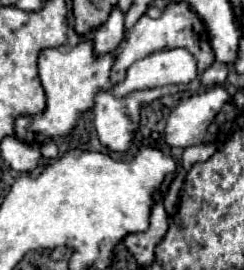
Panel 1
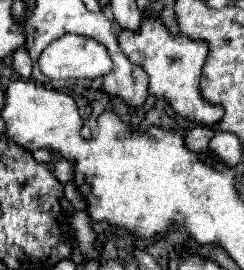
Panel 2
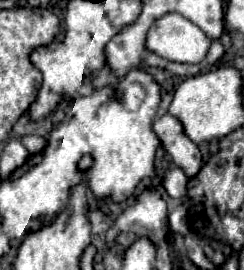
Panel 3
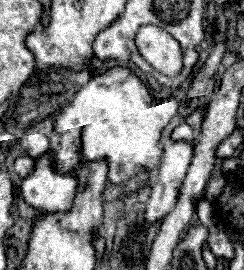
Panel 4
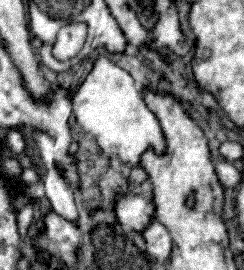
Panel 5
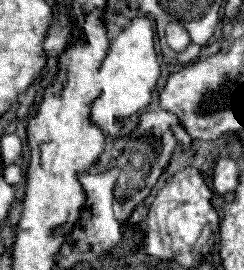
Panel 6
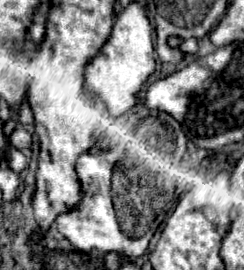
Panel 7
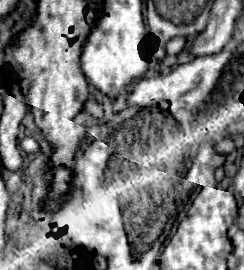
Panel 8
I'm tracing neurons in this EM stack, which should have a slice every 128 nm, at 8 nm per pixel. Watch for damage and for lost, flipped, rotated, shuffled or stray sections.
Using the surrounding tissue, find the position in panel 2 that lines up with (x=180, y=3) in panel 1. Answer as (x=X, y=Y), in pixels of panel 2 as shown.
(x=63, y=3)

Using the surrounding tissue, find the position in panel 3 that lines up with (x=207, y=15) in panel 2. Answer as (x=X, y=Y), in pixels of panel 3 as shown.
(x=31, y=27)

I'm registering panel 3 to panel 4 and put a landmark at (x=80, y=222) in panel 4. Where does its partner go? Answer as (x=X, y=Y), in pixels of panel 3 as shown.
(x=70, y=211)

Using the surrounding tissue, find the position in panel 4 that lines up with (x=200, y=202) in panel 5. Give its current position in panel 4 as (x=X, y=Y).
(x=55, y=192)

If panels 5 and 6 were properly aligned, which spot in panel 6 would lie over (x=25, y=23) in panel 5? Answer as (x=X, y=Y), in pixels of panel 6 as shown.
(x=219, y=21)

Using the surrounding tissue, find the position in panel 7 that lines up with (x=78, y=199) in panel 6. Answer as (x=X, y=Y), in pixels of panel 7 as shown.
(x=83, y=192)

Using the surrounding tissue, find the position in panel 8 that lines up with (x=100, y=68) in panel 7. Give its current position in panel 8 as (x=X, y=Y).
(x=93, y=71)

